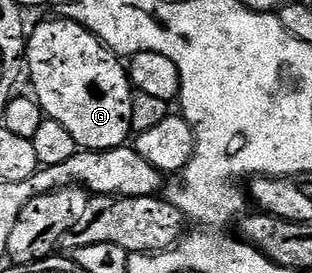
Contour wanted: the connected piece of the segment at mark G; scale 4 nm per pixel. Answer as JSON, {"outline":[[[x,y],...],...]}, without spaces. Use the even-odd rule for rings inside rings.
{"outline":[[[62,18],[56,20],[47,20],[44,24],[39,24],[35,29],[30,29],[29,35],[25,40],[25,68],[29,73],[31,71],[31,84],[33,95],[38,100],[41,107],[43,107],[44,117],[48,120],[56,120],[61,122],[61,126],[65,126],[65,130],[69,130],[69,134],[73,134],[73,142],[79,144],[80,149],[89,152],[104,152],[105,150],[113,150],[114,148],[122,148],[132,139],[133,129],[131,123],[133,122],[133,89],[131,87],[131,78],[128,69],[118,60],[116,53],[108,48],[102,40],[99,39],[96,33],[91,32],[87,28],[82,28],[80,24],[70,23]]]}

